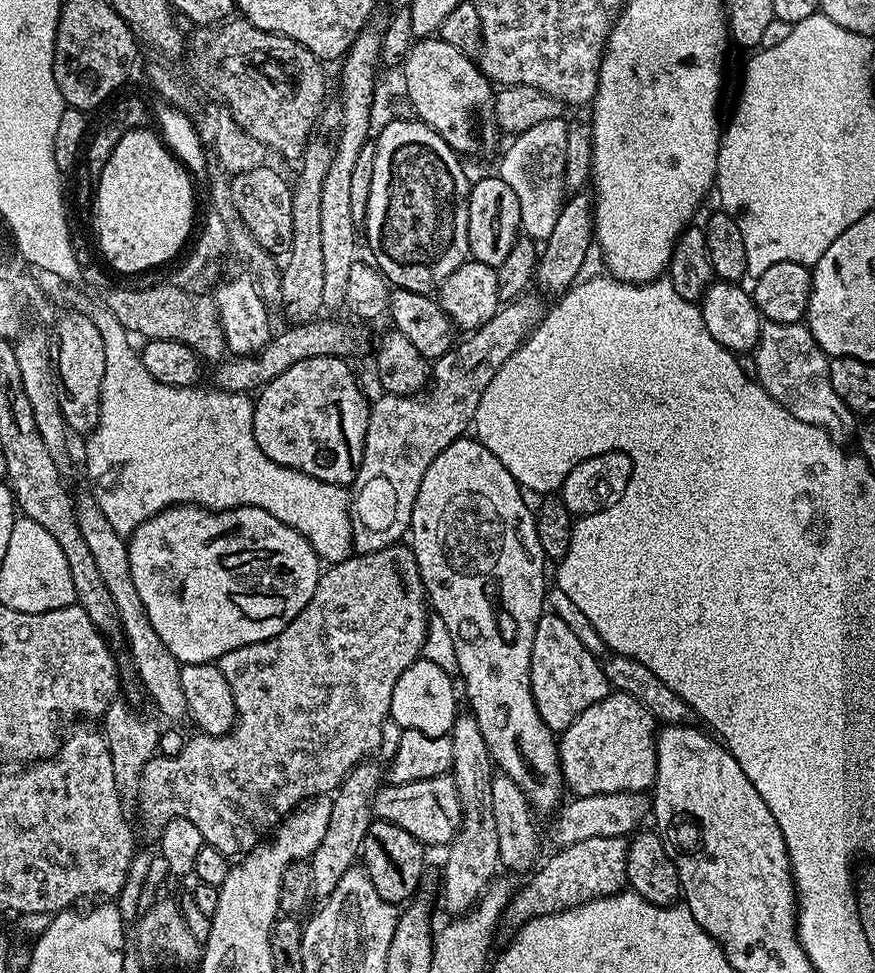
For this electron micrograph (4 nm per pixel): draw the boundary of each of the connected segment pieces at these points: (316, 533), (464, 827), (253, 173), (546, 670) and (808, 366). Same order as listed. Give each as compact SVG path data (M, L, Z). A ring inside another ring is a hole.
M97 307L91 313L98 334L106 346L106 374L102 378L100 413L96 427L88 440L88 480L92 483L90 495L106 514L110 526L121 534L130 534L143 520L157 516L173 504L198 504L213 512L226 508L254 506L274 514L278 522L286 522L314 546L321 561L331 566L340 564L353 555L350 492L347 487L322 482L293 468L282 466L266 454L254 438L252 410L254 400L242 392L222 392L215 387L193 386L175 388L154 378L142 366L140 353L127 340L129 337L121 322L109 310Z
M470 712L459 713L455 724L449 732L451 742L451 775L458 786L460 805L463 808L461 816L461 828L456 832L455 838L447 847L446 864L444 866L444 892L440 898L444 900L445 908L449 915L464 915L480 900L482 893L488 888L497 875L496 868L500 866L500 855L498 854L498 830L495 829L494 812L491 809L491 783L495 776L494 765L482 736L481 727Z
M263 166L233 175L230 180L230 199L245 230L273 257L287 257L294 238L292 184L284 181L270 166Z
M551 614L540 617L534 646L532 647L532 673L530 674L532 693L540 706L542 722L554 734L562 734L572 725L574 718L586 710L586 706L594 706L602 698L606 698L610 685L601 661L592 655L562 618Z
M763 321L752 355L757 383L788 415L794 417L797 423L824 429L837 443L846 443L850 434L848 426L856 420L851 409L834 390L829 378L830 358L818 346L807 325Z

